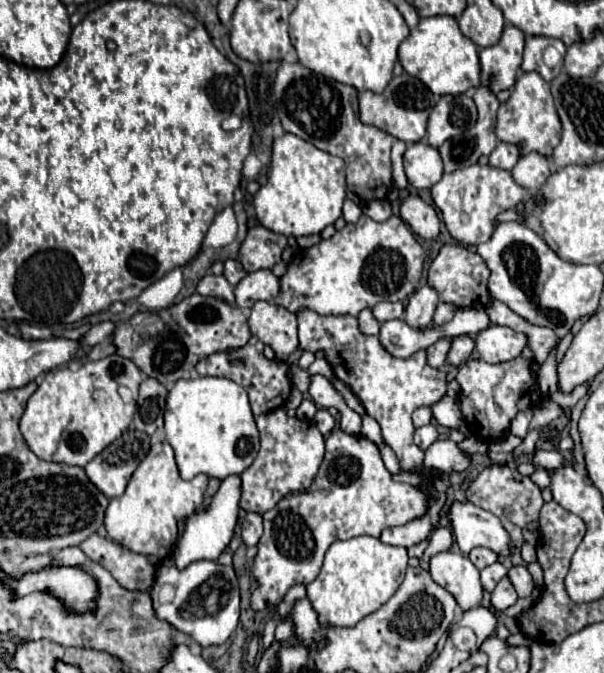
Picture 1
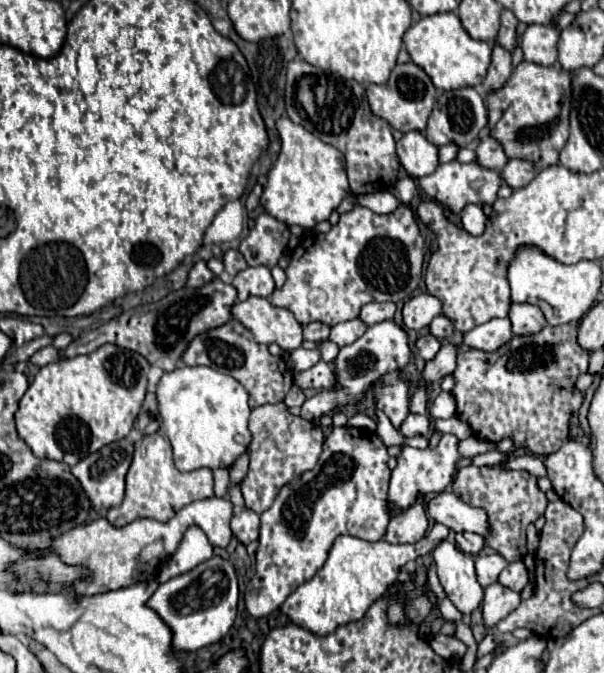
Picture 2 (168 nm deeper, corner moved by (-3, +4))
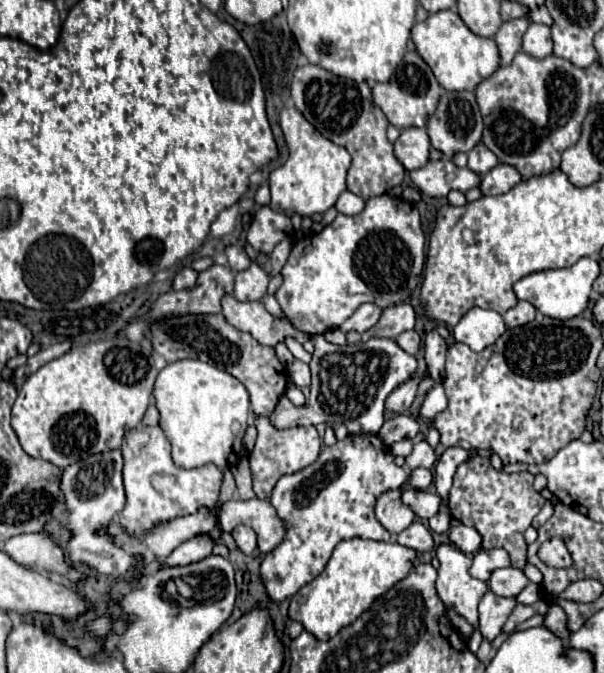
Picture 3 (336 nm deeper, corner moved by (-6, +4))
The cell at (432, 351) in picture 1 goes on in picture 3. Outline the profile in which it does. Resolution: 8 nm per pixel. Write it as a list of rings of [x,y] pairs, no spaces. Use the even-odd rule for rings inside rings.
[[[407,331],[407,333],[401,333],[397,339],[401,349],[405,349],[409,355],[415,355],[419,349],[421,349],[421,337],[417,331]]]

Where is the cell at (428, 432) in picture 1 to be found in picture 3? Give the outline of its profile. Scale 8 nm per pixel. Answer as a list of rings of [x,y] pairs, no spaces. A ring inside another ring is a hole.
[[[405,413],[405,415],[395,415],[393,419],[387,419],[377,435],[383,439],[385,445],[391,445],[401,439],[415,439],[417,433],[419,433],[417,419]]]

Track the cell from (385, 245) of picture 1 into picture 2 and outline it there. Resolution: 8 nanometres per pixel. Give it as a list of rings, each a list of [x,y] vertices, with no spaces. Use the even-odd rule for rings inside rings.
[[[356,205],[352,211],[342,213],[340,221],[332,225],[328,233],[316,233],[302,239],[302,243],[290,255],[290,263],[286,267],[286,283],[280,291],[274,291],[272,305],[292,311],[300,325],[320,321],[328,327],[334,327],[342,321],[356,319],[360,307],[370,301],[406,301],[420,283],[422,263],[424,239],[420,237],[416,215],[408,205],[398,205],[388,215],[378,215],[366,207]]]

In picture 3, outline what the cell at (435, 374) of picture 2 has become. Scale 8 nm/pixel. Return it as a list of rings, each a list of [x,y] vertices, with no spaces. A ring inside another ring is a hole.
[[[411,377],[409,381],[405,381],[403,385],[399,385],[385,401],[385,409],[393,411],[393,413],[403,413],[411,407],[413,399],[415,399],[415,393],[417,393],[417,387],[419,387],[419,381],[423,377]]]

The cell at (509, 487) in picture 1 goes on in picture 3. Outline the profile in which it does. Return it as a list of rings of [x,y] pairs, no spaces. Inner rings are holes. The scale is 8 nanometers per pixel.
[[[473,457],[459,465],[453,477],[453,487],[449,491],[451,513],[461,519],[463,525],[475,527],[481,533],[481,549],[505,549],[511,557],[511,565],[517,569],[523,569],[527,561],[527,543],[523,539],[523,533],[543,505],[545,499],[539,491],[533,489],[533,475],[529,471],[495,471],[489,457]]]

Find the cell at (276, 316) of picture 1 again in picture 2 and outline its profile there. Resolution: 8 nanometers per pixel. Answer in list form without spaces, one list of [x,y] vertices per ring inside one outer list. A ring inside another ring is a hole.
[[[248,297],[232,305],[232,317],[236,317],[248,331],[252,331],[258,343],[276,343],[284,351],[298,349],[302,345],[302,325],[288,313],[288,309],[274,307],[268,299]]]

